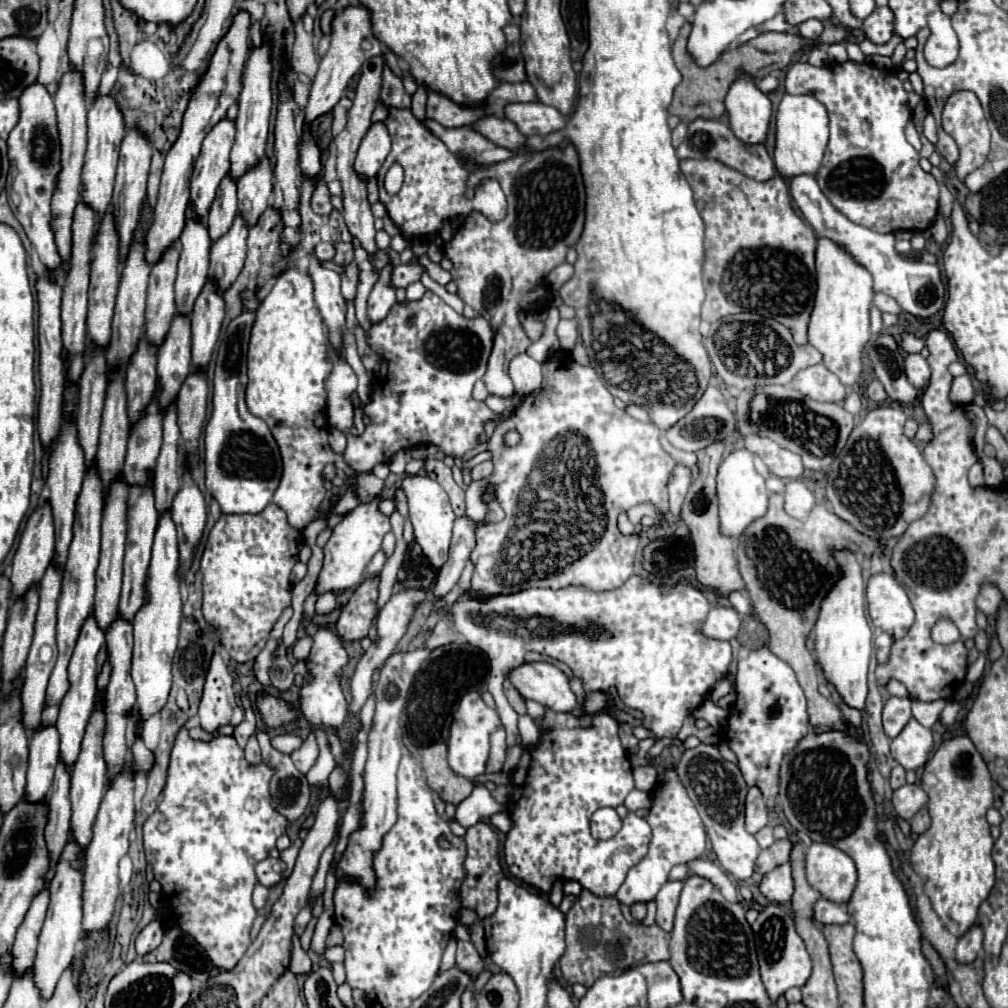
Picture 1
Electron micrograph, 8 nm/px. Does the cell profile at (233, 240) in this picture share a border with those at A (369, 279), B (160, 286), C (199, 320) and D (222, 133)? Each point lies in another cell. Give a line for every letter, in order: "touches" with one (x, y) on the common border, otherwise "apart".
A: apart
B: apart
C: touches (216, 283)
D: apart

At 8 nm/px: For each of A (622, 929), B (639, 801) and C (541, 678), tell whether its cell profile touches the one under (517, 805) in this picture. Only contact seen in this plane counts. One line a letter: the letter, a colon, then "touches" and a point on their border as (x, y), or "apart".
A: touches (597, 894)
B: touches (628, 794)
C: touches (566, 712)

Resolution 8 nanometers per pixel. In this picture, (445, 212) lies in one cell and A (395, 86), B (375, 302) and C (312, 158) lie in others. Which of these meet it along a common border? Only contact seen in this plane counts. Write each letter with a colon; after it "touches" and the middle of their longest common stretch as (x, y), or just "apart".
A: touches (399, 108)
B: apart
C: apart

